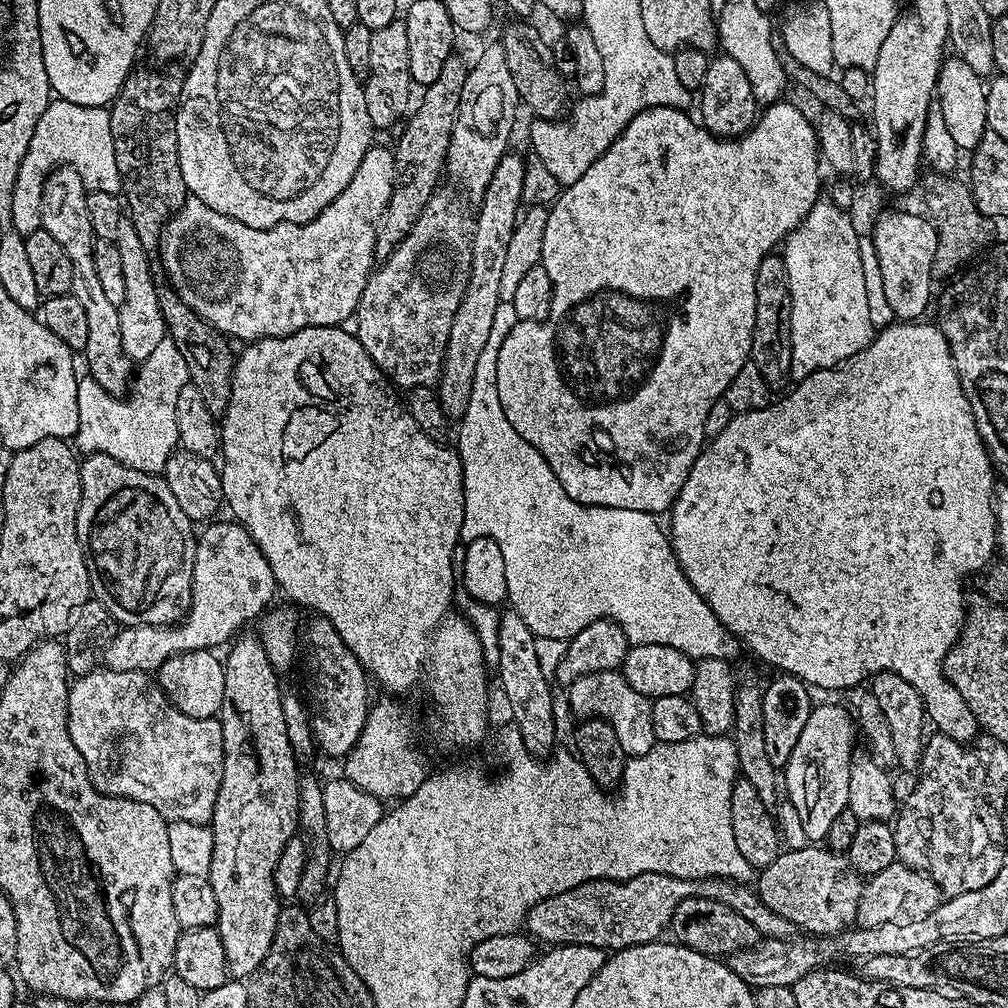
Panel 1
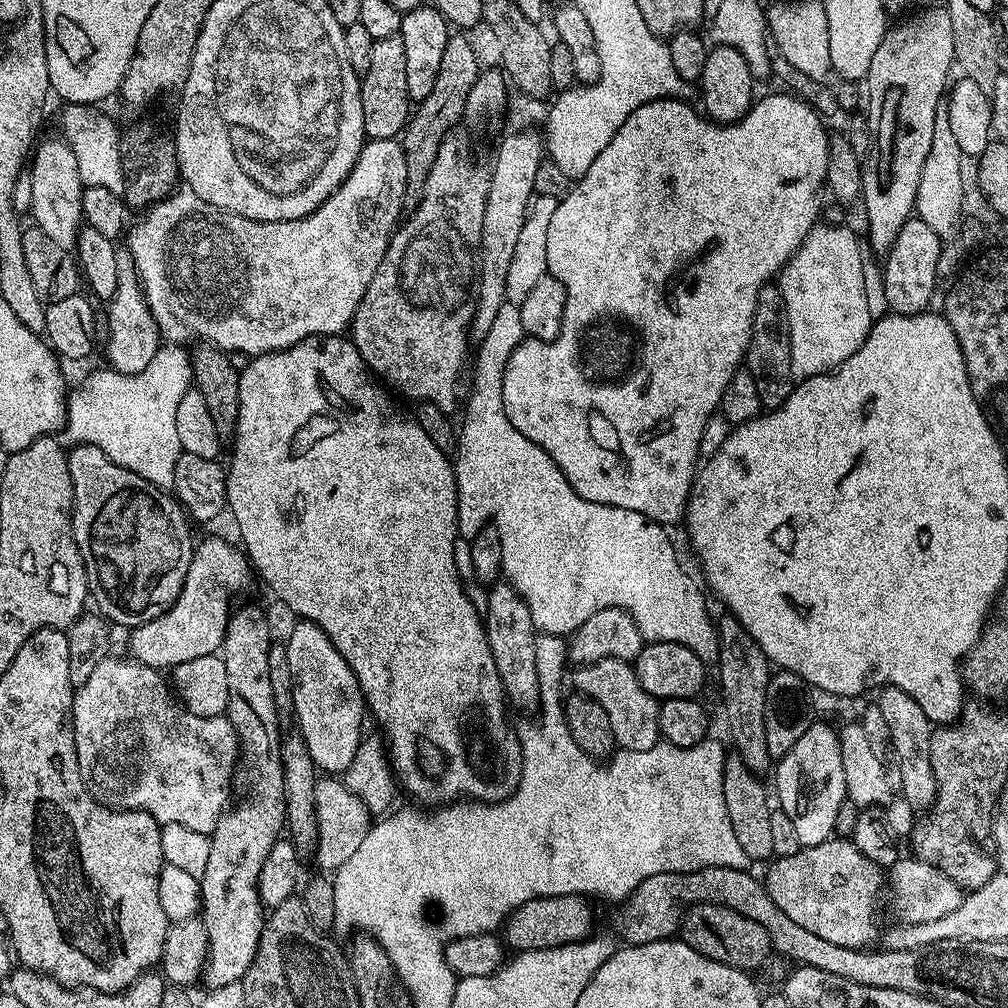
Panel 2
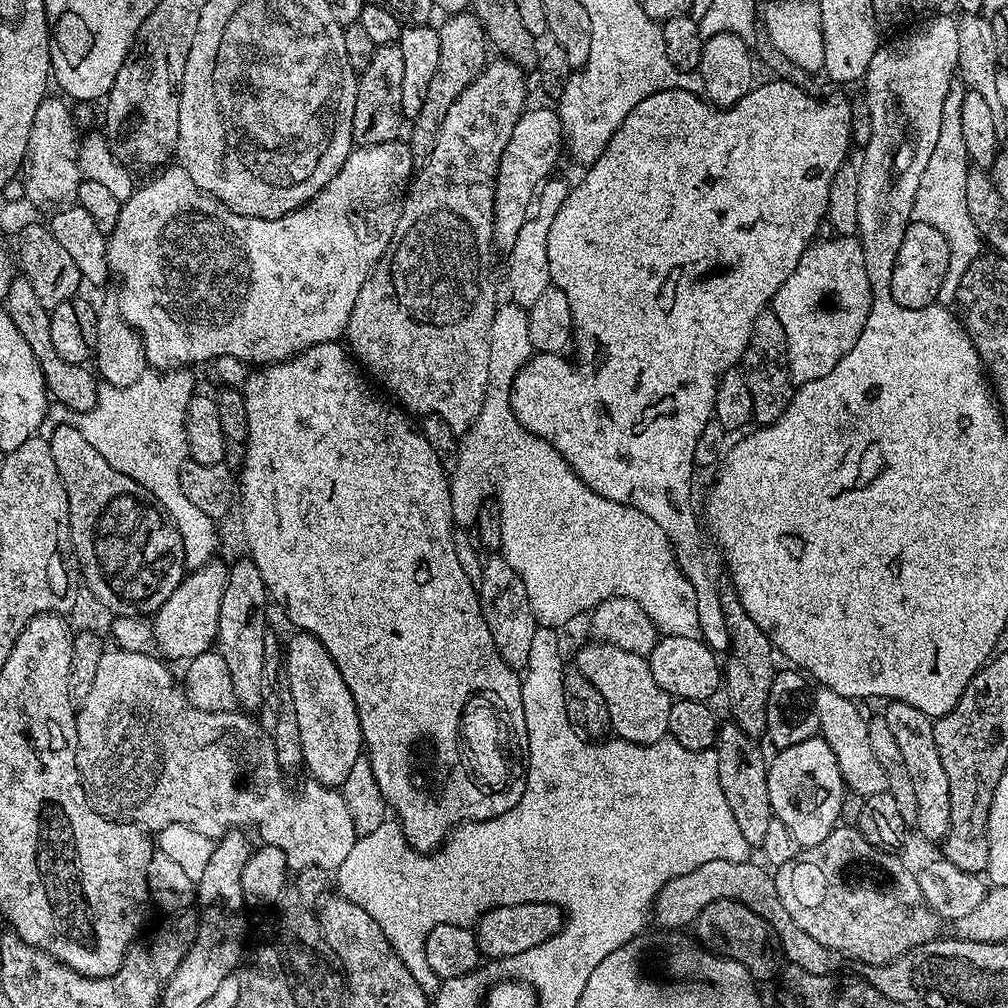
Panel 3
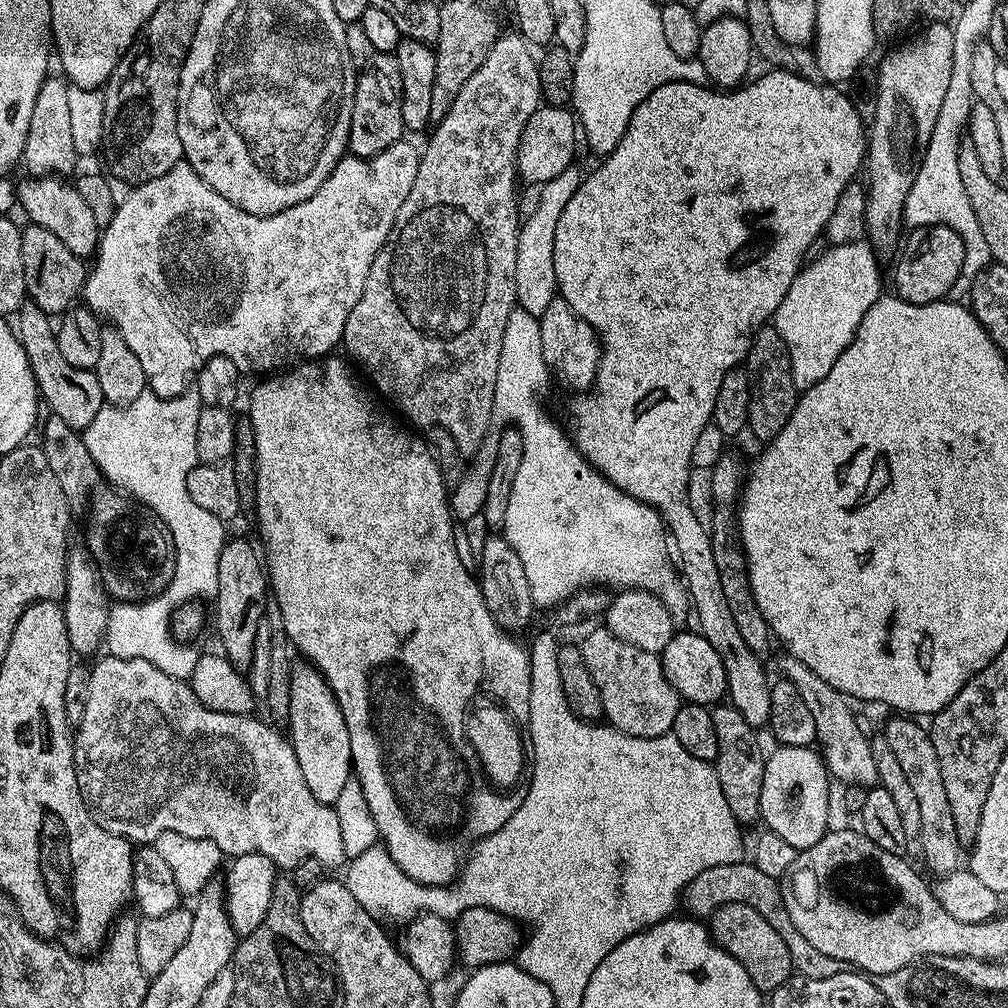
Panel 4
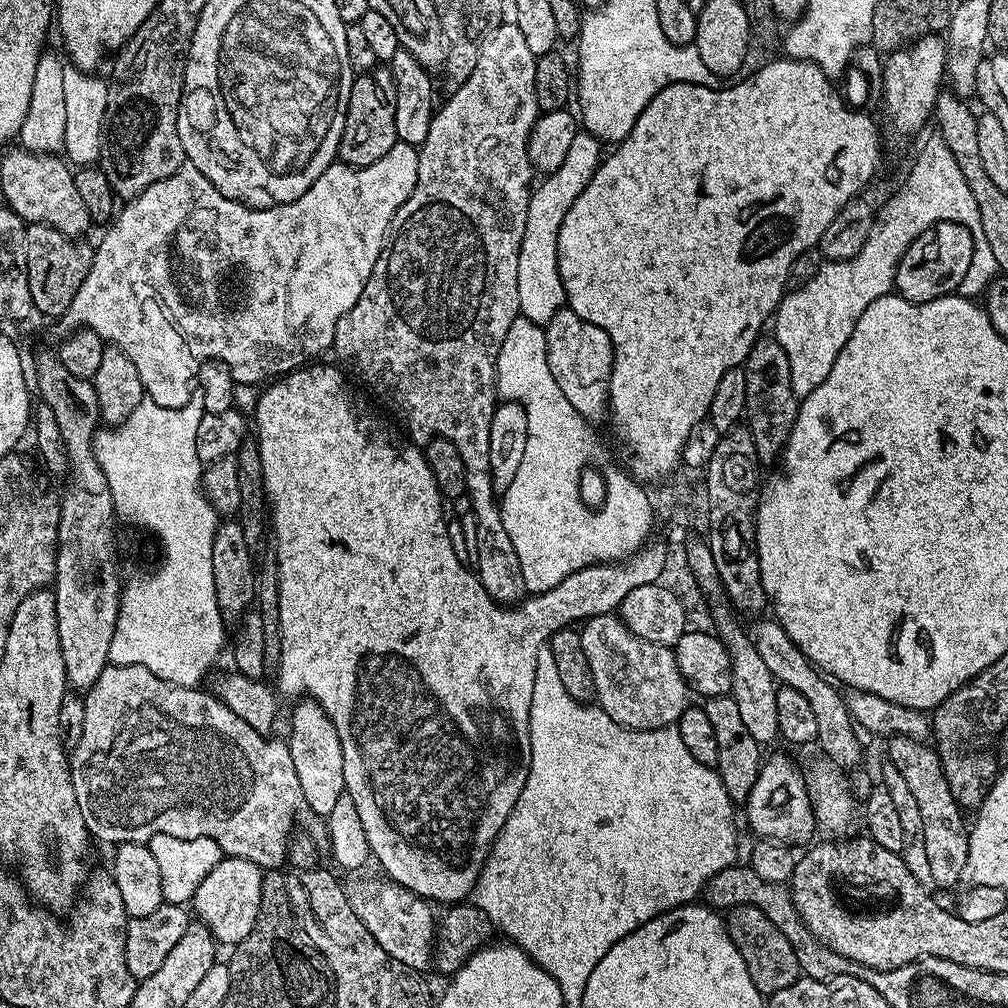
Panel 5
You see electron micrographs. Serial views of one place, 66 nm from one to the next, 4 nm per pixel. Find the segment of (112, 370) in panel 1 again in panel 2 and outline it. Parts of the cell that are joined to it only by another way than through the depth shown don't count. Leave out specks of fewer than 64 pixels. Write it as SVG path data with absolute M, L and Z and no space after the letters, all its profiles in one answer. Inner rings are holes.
M63 138L57 140L41 139L35 145L34 155L30 160L30 172L27 177L30 186L32 207L30 215L33 216L35 227L38 227L49 236L58 246L72 250L75 249L76 239L82 227L84 215L82 214L82 194L86 187L84 177L78 170L78 158L74 158L74 150Z

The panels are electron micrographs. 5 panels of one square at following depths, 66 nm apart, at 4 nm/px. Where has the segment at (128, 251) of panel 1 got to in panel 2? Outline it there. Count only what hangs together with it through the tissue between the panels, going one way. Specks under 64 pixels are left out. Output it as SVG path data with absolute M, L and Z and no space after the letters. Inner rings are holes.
M117 247L118 258L118 290L114 290L114 298L107 301L108 308L108 364L107 367L113 372L120 372L123 376L133 376L142 370L146 370L150 358L162 346L160 327L154 322L154 314L150 314L150 306L144 297L144 291L138 278L138 270L134 266L134 258L128 253L127 247Z

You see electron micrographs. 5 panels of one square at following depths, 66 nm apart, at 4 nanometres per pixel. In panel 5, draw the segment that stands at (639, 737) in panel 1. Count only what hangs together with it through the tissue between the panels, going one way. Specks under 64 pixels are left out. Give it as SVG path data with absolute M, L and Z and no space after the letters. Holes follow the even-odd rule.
M616 614L583 621L579 633L594 678L595 703L614 722L639 732L671 728L689 708L690 689L678 670L672 648L638 638Z

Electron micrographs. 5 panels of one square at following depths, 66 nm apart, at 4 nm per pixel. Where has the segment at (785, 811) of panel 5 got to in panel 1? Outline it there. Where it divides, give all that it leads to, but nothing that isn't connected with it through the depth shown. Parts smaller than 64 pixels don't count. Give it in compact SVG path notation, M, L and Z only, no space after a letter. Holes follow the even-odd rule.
M817 703L812 709L810 718L806 718L806 726L794 746L794 754L790 754L790 762L782 770L782 788L788 791L787 803L798 810L798 818L802 818L802 830L806 830L806 838L810 842L820 842L825 839L833 819L847 809L850 794L850 766L858 738L858 724L853 713L847 712L840 704Z

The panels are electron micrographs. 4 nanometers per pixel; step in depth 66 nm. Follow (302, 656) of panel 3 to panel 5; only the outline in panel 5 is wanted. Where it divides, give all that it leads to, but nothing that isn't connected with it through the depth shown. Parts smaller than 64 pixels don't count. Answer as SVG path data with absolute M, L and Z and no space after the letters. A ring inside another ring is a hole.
M304 698L297 701L290 720L290 736L286 738L294 770L302 783L302 794L305 807L327 817L334 810L338 798L345 795L345 774L342 771L342 746L338 732L329 716L316 700Z

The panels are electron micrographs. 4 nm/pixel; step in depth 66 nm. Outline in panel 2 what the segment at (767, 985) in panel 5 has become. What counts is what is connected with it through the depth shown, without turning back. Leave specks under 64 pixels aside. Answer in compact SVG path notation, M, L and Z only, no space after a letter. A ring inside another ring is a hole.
M695 904L681 918L678 936L686 946L698 950L698 954L741 970L760 968L767 962L768 956L773 955L770 934L766 934L766 930L758 926L758 922L742 918L738 910L730 910L717 904Z

